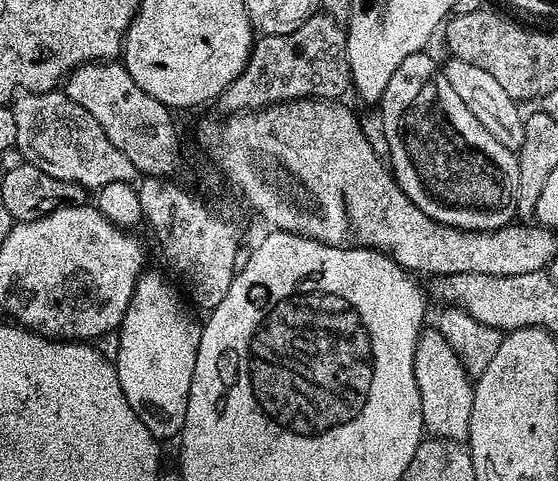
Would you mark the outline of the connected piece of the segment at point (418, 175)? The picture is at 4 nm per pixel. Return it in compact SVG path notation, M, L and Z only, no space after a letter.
M426 51L414 52L389 78L381 101L385 139L389 142L389 168L396 183L408 196L417 198L419 209L432 220L450 228L468 232L494 232L516 219L515 196L518 194L518 158L493 138L473 114L456 91L449 86L440 61L427 56Z

